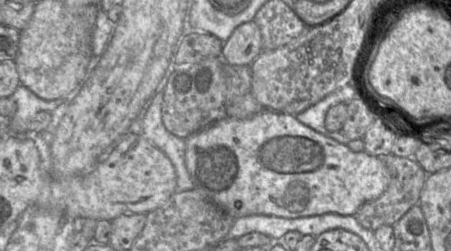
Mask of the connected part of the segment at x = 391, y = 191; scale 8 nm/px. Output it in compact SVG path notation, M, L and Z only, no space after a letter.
M388 154L380 157L388 173L388 184L384 192L376 199L363 204L354 217L366 229L375 231L382 225L394 225L407 211L418 204L421 190L428 174L413 159Z

